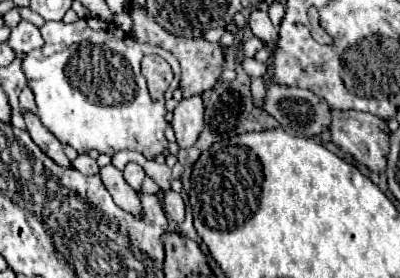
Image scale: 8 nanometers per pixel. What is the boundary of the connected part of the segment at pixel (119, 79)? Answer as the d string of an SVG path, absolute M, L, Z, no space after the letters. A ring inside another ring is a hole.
M77 19L75 23L63 23L63 21L47 21L43 27L39 27L45 45L41 49L35 49L23 57L21 69L27 77L27 85L35 93L37 101L37 115L41 117L41 123L63 143L71 145L77 153L87 153L91 149L107 155L115 155L123 149L133 149L143 153L147 159L153 159L157 153L161 153L167 147L165 139L165 101L171 97L171 93L179 87L179 63L177 59L155 45L141 45L133 41L133 37L113 23L105 23L101 19ZM147 53L157 53L173 67L173 83L167 89L165 97L159 101L153 101L147 91L147 81L141 75L141 59Z

